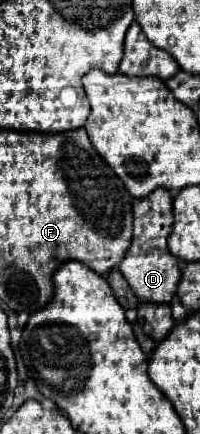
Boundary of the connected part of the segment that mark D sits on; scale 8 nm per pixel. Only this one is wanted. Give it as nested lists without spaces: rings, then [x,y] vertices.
[[[160,187],[148,197],[134,201],[134,241],[120,263],[120,271],[140,301],[162,305],[170,303],[176,295],[178,277],[182,277],[182,265],[166,249],[166,235],[170,235],[172,225],[172,195],[168,189]]]

